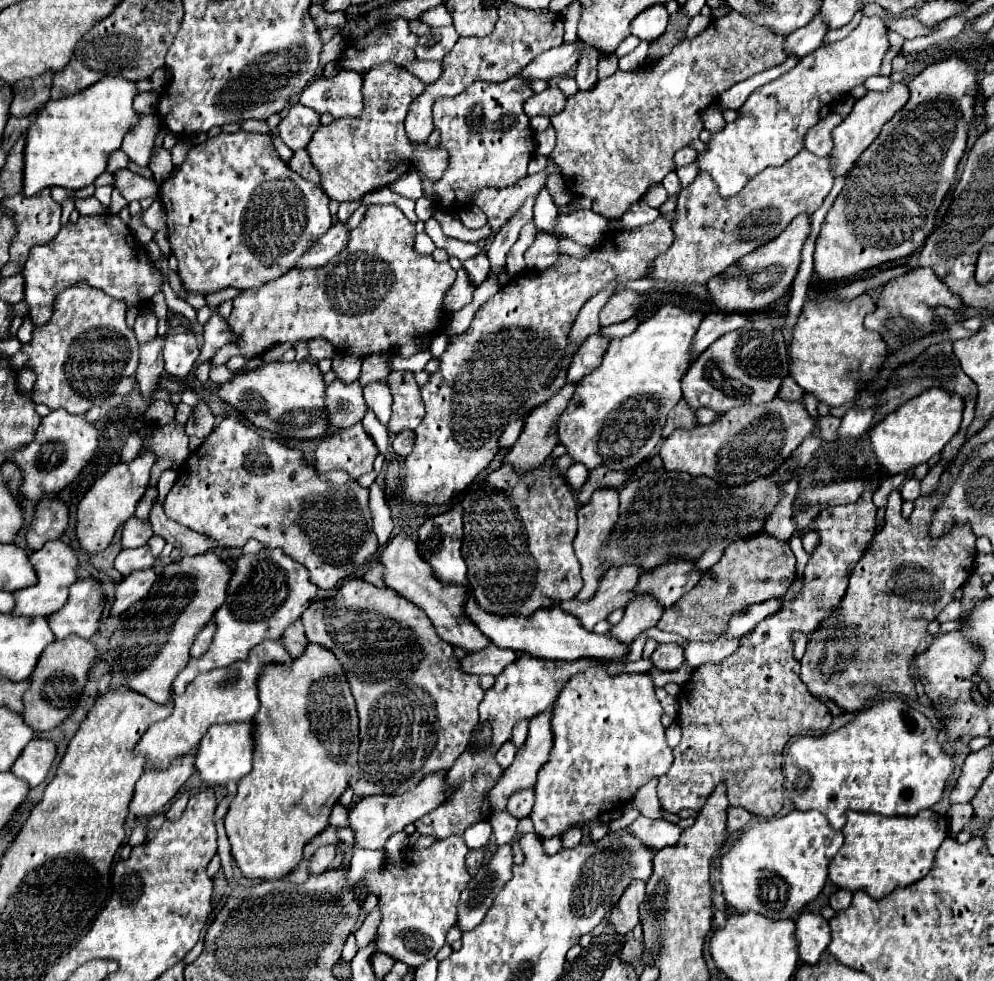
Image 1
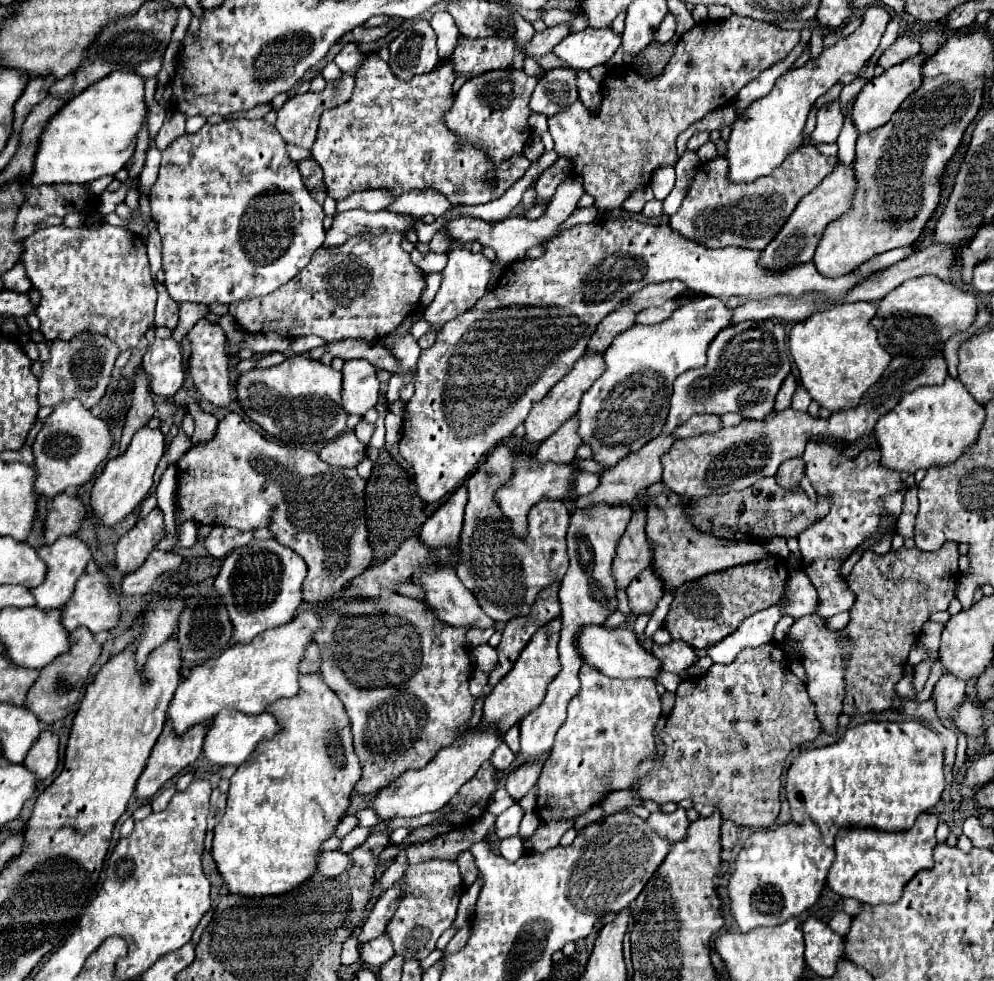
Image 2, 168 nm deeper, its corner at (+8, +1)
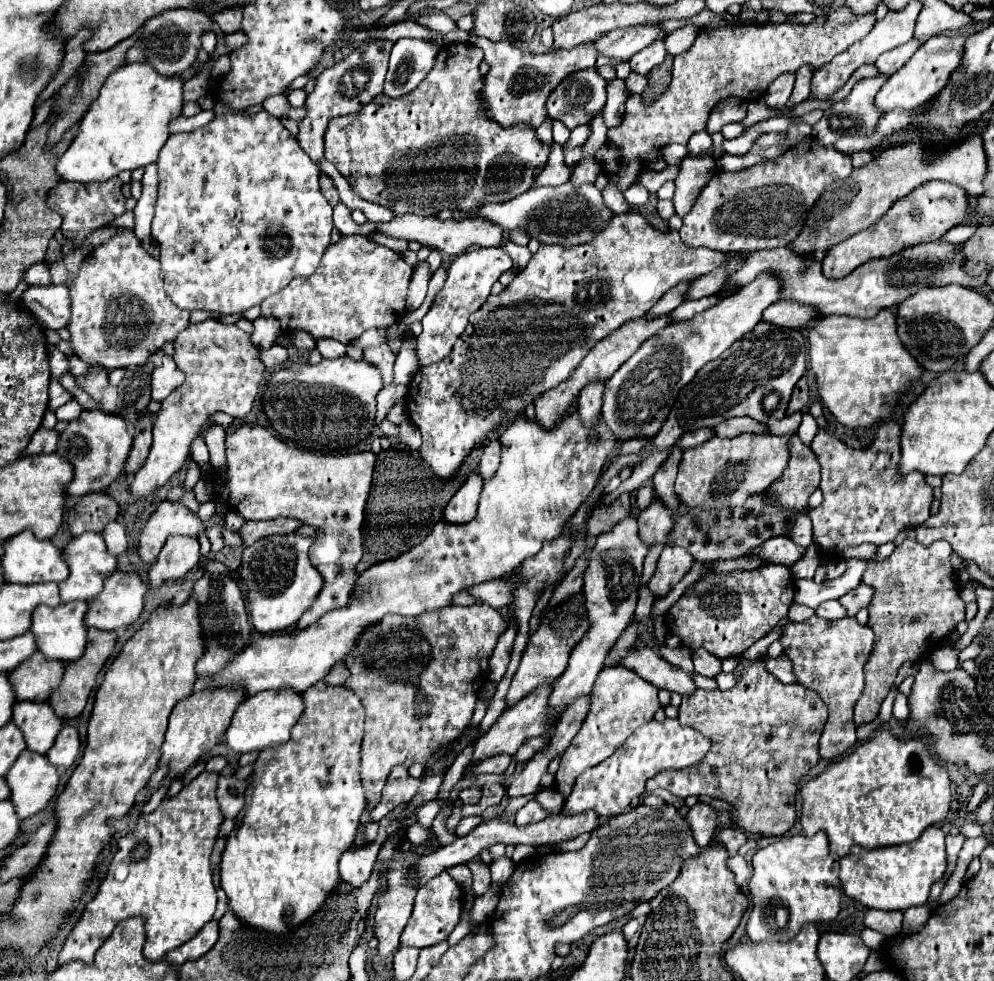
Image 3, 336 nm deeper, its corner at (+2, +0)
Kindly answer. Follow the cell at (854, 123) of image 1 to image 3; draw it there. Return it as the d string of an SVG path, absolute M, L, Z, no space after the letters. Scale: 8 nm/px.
M936 35L930 41L926 41L922 45L922 49L918 53L914 53L914 57L902 69L898 69L892 77L886 79L886 83L882 85L882 89L878 91L878 95L874 99L874 107L882 113L890 113L894 109L912 111L912 109L918 109L920 105L924 105L928 99L932 99L946 85L950 73L960 65L964 39L966 39L964 35L958 35L958 37Z

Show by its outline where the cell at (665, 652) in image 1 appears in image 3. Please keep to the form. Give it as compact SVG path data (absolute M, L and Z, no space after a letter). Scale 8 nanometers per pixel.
M694 649L692 651L692 661L694 661L694 671L704 675L704 677L714 677L718 675L720 669L720 659L708 653L706 649Z

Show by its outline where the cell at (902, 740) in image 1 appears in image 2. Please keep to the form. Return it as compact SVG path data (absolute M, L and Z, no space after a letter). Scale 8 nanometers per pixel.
M910 720L910 722L866 722L866 724L860 724L856 728L850 728L846 730L844 738L836 744L830 744L830 746L824 746L824 748L814 748L814 750L798 750L794 760L792 760L792 766L786 774L786 796L788 796L788 802L790 802L790 812L792 812L792 822L796 824L802 824L804 820L812 820L820 826L820 832L822 832L822 840L826 846L834 846L834 838L838 834L838 830L842 828L876 828L876 830L884 830L884 832L898 832L898 830L908 830L914 826L916 818L922 814L922 812L928 812L932 810L942 792L944 792L944 746L942 746L942 740L936 736L936 732L932 732L928 726L924 726L922 722L916 722L916 720Z

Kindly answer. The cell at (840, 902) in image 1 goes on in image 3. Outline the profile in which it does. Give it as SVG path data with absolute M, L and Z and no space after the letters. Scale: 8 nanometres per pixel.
M868 909L864 915L864 925L886 935L892 937L894 933L902 931L902 911L874 911Z

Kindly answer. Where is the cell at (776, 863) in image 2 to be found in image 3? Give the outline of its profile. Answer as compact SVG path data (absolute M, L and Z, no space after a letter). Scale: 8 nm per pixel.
M818 831L814 837L792 835L780 837L768 847L762 847L752 857L752 879L750 879L750 897L752 911L746 925L746 933L752 941L792 939L802 925L832 921L840 911L840 857L828 851L826 833Z

